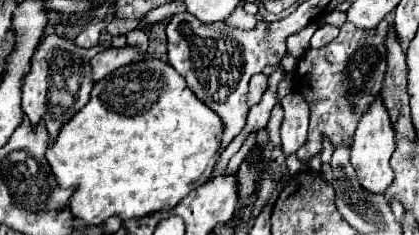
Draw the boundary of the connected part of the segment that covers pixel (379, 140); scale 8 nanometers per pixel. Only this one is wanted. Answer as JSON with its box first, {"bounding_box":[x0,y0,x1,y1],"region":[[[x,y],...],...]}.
{"bounding_box":[351,97,395,193],"region":[[[375,97],[375,101],[371,103],[371,109],[367,109],[367,113],[363,113],[363,117],[359,119],[359,125],[353,137],[353,149],[351,149],[351,163],[355,165],[357,179],[367,191],[383,193],[387,185],[391,185],[393,171],[389,167],[389,159],[393,151],[395,151],[395,131],[391,127],[391,121],[381,97]]]}

